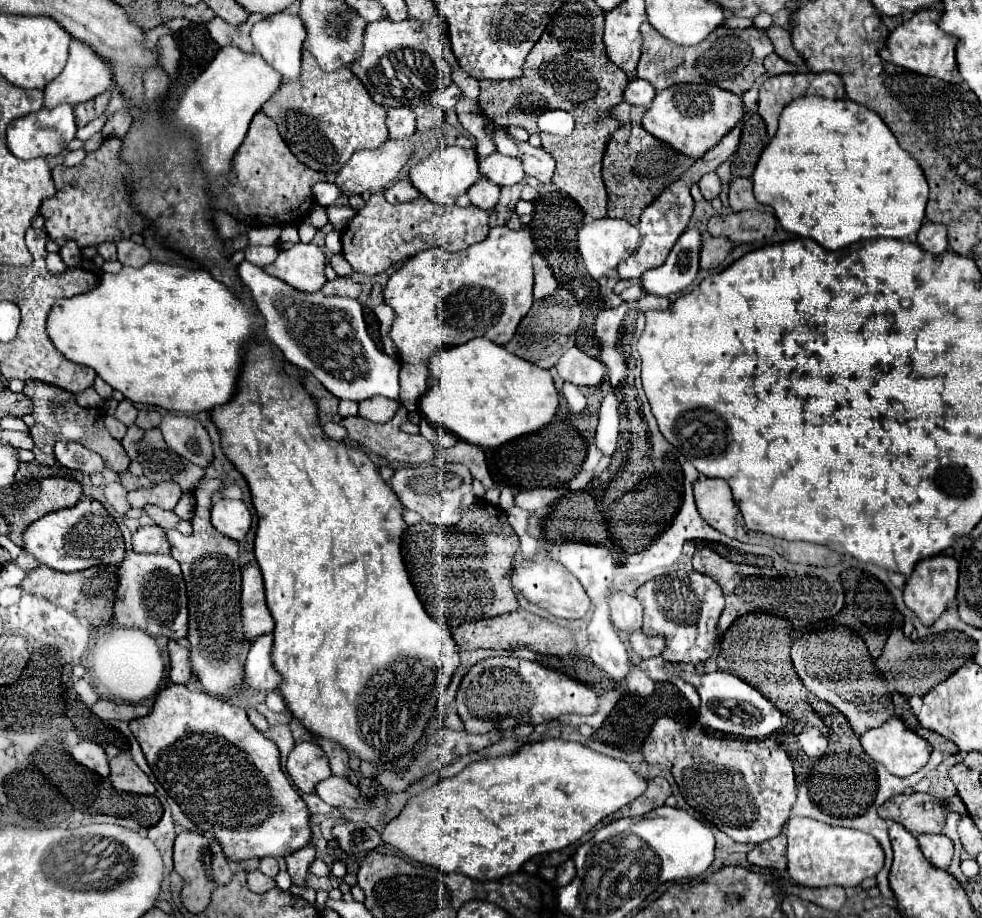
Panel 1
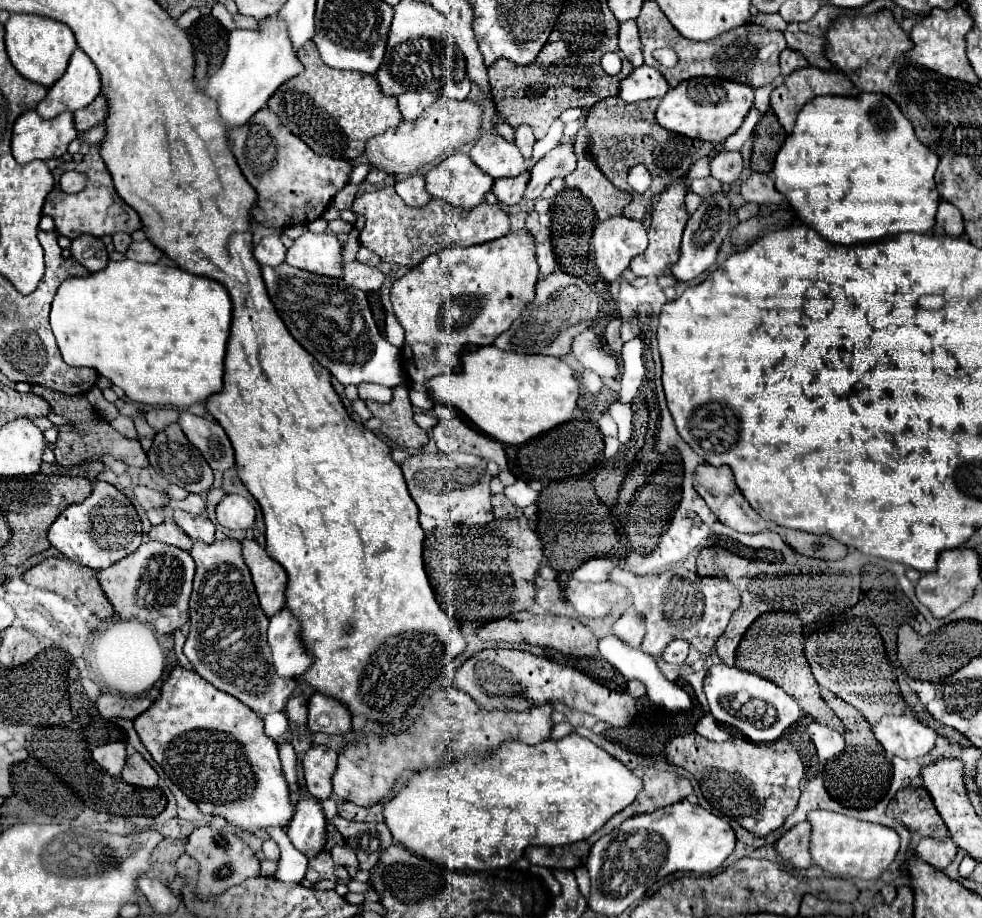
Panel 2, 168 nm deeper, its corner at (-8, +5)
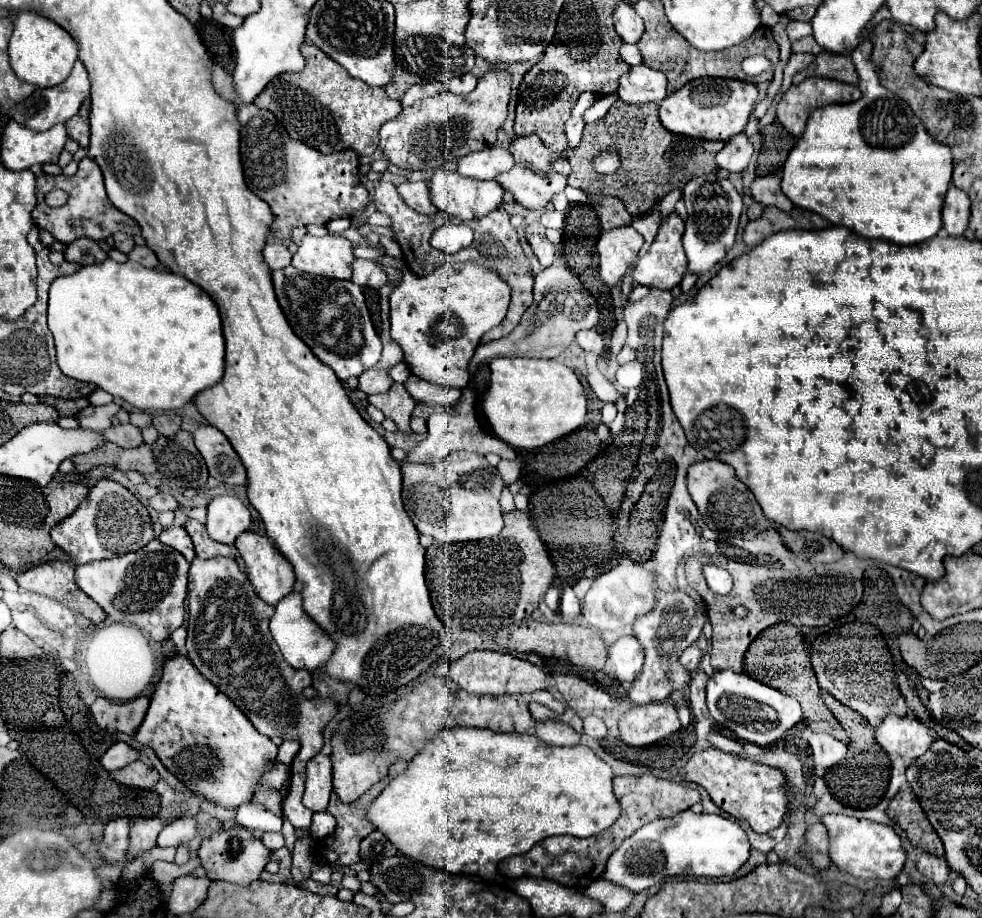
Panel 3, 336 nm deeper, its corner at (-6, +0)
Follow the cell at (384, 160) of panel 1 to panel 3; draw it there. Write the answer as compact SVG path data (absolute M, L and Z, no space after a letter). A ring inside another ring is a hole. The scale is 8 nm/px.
M502 69L488 71L482 79L478 79L476 89L468 95L458 97L446 89L436 97L422 99L420 103L402 109L402 113L396 119L382 125L378 149L392 165L400 169L408 171L438 169L444 165L444 161L448 163L472 151L492 147L496 141L498 127L502 127L506 119L508 99L510 99L508 73L504 73Z

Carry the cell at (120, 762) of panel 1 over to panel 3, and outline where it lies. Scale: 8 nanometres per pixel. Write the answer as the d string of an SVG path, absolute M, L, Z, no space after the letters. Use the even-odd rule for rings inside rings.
M134 761L128 767L114 771L112 777L128 787L138 787L138 789L152 789L158 783L158 771L154 767L148 767L142 761Z

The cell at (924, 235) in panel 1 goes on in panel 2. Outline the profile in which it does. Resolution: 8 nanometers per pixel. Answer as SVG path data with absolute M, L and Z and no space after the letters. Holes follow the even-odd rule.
M940 202L938 214L936 214L936 226L948 236L962 236L964 234L962 212L950 202Z

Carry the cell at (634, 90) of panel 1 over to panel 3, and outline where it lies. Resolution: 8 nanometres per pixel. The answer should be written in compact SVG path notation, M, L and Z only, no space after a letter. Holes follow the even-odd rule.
M636 65L626 75L620 77L616 95L626 103L650 103L650 101L660 103L668 95L666 75L648 69L646 65Z

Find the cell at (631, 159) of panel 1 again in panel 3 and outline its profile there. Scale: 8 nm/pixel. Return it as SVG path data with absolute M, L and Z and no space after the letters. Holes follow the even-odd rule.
M616 101L606 117L596 125L586 125L580 147L570 155L574 173L568 177L568 185L582 189L590 195L612 195L626 201L628 211L634 217L642 217L650 207L660 201L672 189L682 189L690 179L706 175L716 167L716 153L724 143L716 141L714 147L708 141L680 137L666 131L658 119L658 103L628 105ZM600 151L618 151L620 169L612 175L594 171L594 159Z

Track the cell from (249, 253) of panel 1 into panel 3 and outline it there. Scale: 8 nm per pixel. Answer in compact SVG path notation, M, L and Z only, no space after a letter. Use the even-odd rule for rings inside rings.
M268 243L262 251L262 257L266 261L266 265L274 271L274 269L284 269L290 265L292 255L288 251L288 247L284 243Z

